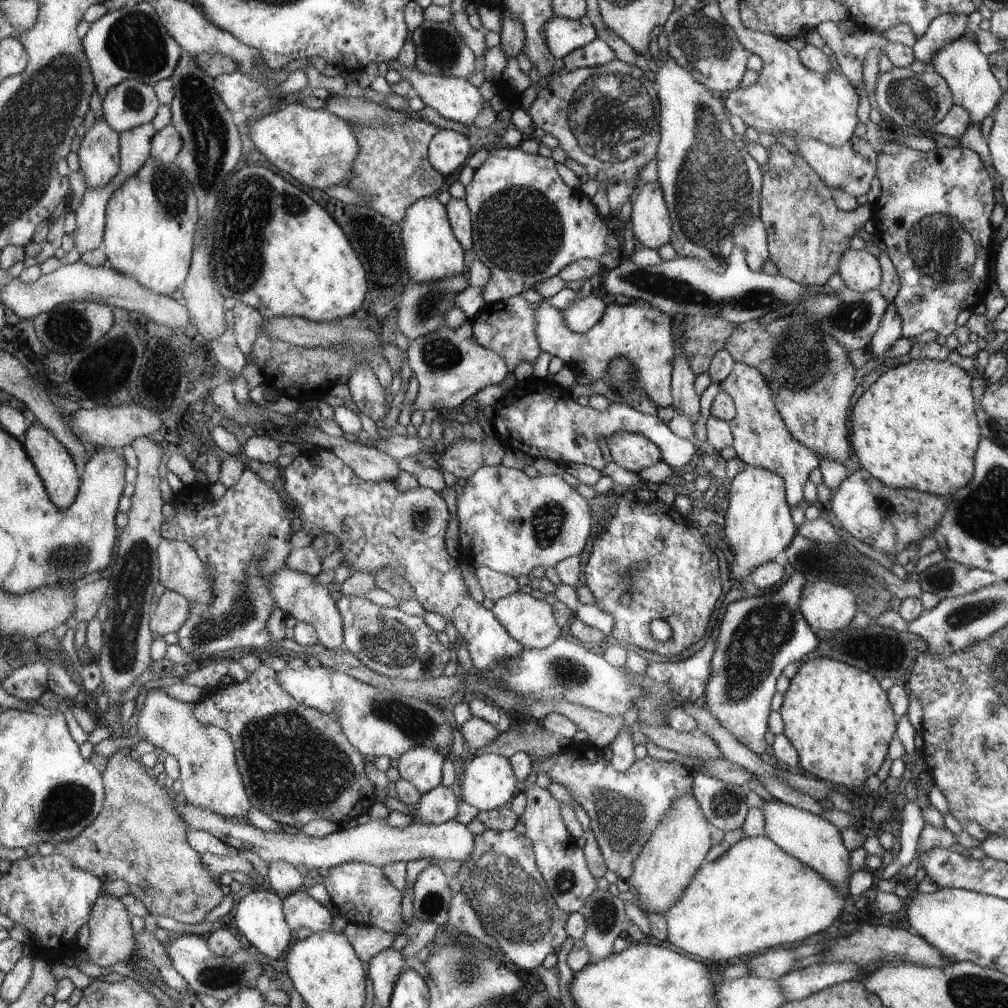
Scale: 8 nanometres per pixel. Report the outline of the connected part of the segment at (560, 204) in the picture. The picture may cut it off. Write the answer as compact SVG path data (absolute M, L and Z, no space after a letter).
M499 144L488 150L487 159L475 170L472 181L465 187L464 199L470 206L474 223L472 248L476 259L490 270L490 280L482 288L485 304L499 303L521 294L522 290L534 289L534 286L558 276L563 268L577 260L599 261L608 250L608 226L598 216L598 210L594 216L594 206L590 198L584 196L581 190L578 204L576 190L560 180L554 159L540 154L528 154L520 145L513 148Z

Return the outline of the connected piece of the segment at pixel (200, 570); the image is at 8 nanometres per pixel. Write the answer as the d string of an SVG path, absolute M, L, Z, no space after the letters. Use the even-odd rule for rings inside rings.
M162 539L157 548L159 584L196 604L212 602L212 576L206 576L207 564L184 541Z

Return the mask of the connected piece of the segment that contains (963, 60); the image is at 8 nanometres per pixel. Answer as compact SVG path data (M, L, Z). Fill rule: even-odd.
M969 32L942 46L932 58L932 70L944 77L953 96L954 104L964 106L970 112L971 124L982 124L1001 99L1002 90L998 78L988 64L988 57L983 53L981 42L976 32Z

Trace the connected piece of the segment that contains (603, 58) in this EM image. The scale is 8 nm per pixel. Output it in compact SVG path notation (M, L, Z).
M596 37L590 44L572 51L562 59L564 68L572 72L581 68L600 68L614 60L620 60L620 52L616 52L608 40Z

